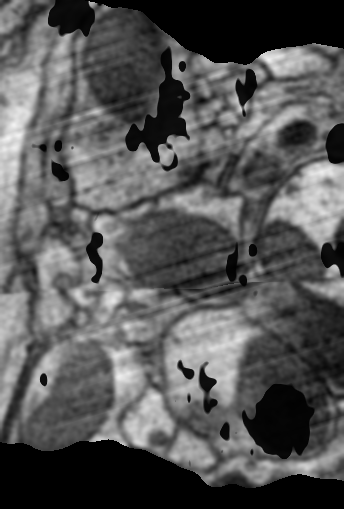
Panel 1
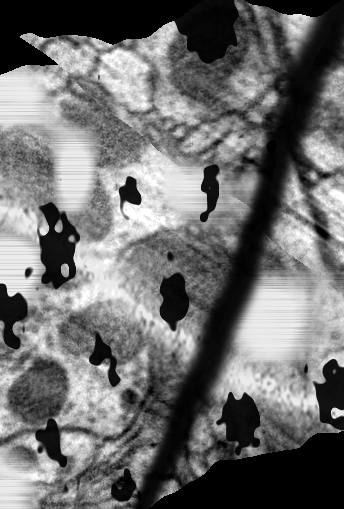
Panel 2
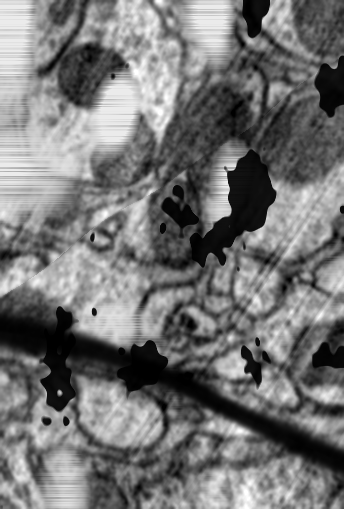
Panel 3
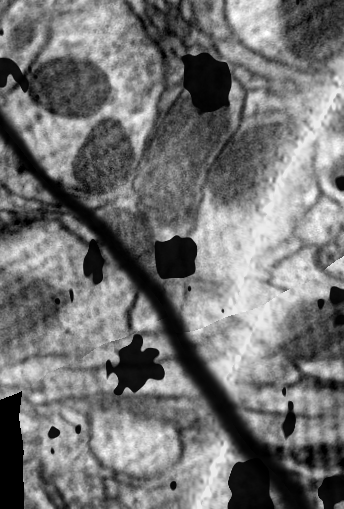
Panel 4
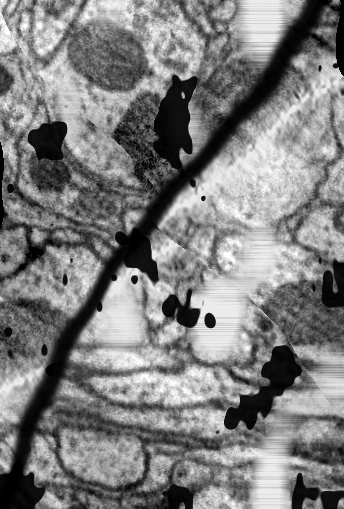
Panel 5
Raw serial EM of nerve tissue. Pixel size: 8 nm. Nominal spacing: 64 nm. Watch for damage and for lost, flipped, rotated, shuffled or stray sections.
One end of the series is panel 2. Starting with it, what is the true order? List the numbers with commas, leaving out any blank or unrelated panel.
2, 1, 5, 4, 3

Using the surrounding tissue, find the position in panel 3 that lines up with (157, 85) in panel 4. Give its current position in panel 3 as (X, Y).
(178, 76)

